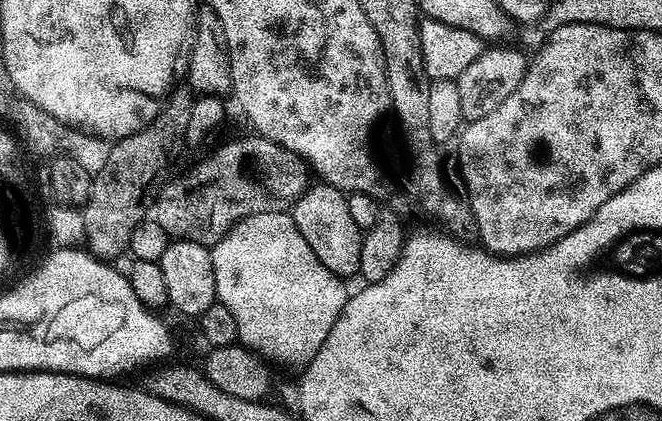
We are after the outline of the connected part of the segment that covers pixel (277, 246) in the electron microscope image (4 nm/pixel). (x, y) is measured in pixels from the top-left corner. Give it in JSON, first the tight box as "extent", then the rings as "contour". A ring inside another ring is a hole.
{"extent":[210,212,350,360],"contour":[[[288,212],[254,214],[233,226],[222,239],[211,245],[210,251],[214,262],[214,282],[236,318],[239,343],[265,358],[311,360],[322,342],[326,342],[326,334],[330,334],[334,322],[338,322],[350,288],[344,285],[347,283],[341,277],[318,262],[318,254],[310,250],[310,242],[302,238],[302,230],[298,230],[291,215]]]}

